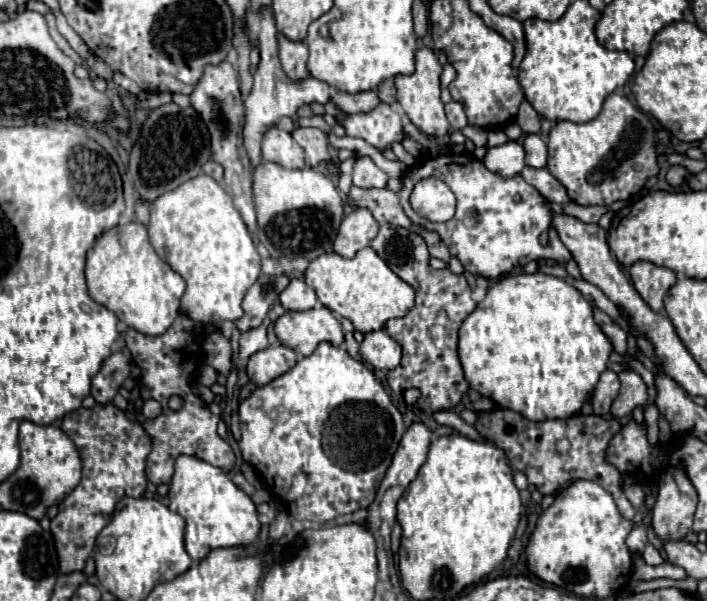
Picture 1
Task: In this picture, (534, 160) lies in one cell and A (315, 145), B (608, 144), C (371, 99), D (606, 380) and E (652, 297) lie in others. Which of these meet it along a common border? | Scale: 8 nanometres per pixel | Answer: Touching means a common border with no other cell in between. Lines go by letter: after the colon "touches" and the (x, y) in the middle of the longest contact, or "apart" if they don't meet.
A: apart
B: touches (547, 153)
C: apart
D: apart
E: apart

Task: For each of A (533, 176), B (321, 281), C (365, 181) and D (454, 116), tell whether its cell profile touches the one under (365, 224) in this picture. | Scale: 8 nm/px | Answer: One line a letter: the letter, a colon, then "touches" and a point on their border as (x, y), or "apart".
A: apart
B: touches (350, 257)
C: apart
D: apart

